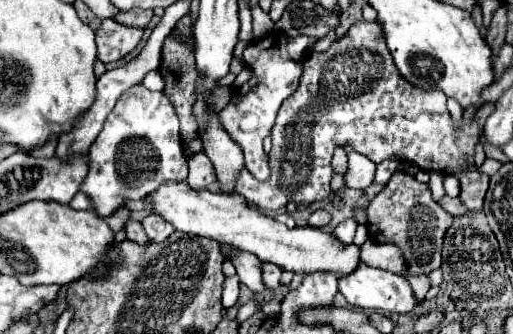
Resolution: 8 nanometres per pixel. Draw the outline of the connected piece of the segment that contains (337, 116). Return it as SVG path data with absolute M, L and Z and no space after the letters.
M360 19L330 49L312 53L304 63L298 89L282 103L272 127L272 177L268 183L255 180L244 168L234 191L250 205L268 213L284 209L288 201L296 201L298 205L322 201L330 195L332 153L336 147L350 145L374 163L398 157L428 173L442 171L456 175L462 183L462 203L472 211L480 211L490 177L480 175L476 167L468 173L458 171L462 159L474 157L478 139L480 129L476 119L464 123L462 131L454 131L446 95L438 89L420 89L400 77L378 21Z

